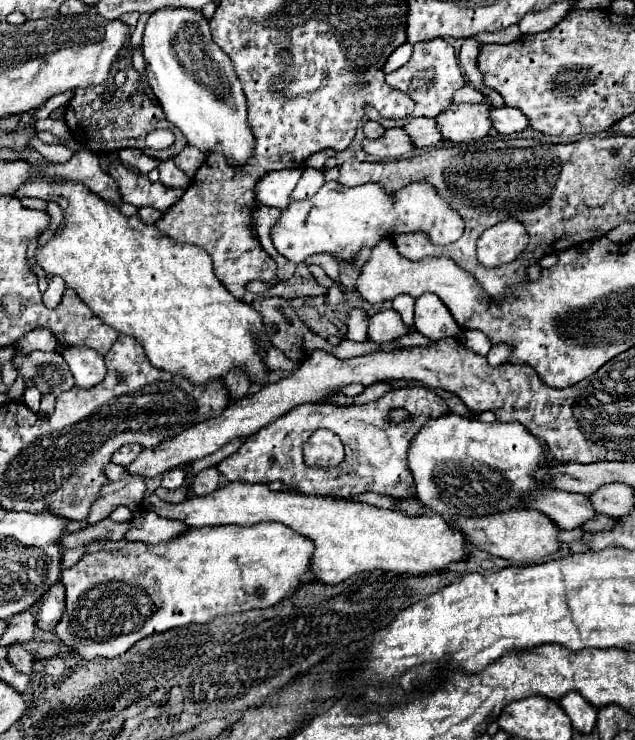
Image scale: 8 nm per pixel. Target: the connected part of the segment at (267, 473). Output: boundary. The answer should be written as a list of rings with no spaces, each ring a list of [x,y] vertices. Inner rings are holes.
[[[402,387],[390,389],[384,397],[376,401],[368,401],[362,405],[334,405],[334,403],[306,403],[298,405],[280,421],[266,425],[260,433],[252,435],[234,455],[226,457],[216,469],[228,481],[244,481],[244,483],[272,483],[282,481],[288,489],[304,493],[304,495],[334,495],[348,497],[364,491],[374,491],[382,495],[390,495],[394,499],[406,499],[414,495],[414,479],[408,471],[406,453],[408,445],[414,439],[416,431],[420,431],[428,419],[440,417],[448,413],[448,405],[444,399],[434,395],[426,387]],[[392,409],[408,411],[408,419],[402,423],[394,423],[390,419]],[[316,429],[334,431],[346,449],[346,457],[338,467],[332,469],[312,469],[302,461],[302,443]]]

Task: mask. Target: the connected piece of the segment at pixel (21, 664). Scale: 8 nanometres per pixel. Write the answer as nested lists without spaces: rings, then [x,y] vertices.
[[[18,643],[10,645],[6,659],[10,659],[12,665],[16,665],[16,669],[20,669],[20,673],[26,673],[26,675],[32,673],[32,665],[34,665],[32,655],[22,645],[18,645]]]

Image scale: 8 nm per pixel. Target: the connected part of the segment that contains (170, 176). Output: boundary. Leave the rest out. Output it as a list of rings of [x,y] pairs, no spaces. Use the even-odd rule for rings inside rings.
[[[166,159],[166,161],[160,161],[158,165],[158,171],[160,171],[160,181],[168,187],[174,187],[174,189],[186,189],[190,185],[190,179],[174,165],[172,159]]]

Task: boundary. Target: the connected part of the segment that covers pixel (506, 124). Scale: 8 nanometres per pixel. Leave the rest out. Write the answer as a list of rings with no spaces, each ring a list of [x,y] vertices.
[[[490,107],[490,115],[492,115],[492,125],[498,133],[518,133],[524,131],[528,127],[528,119],[524,113],[520,113],[520,109],[514,107]]]

